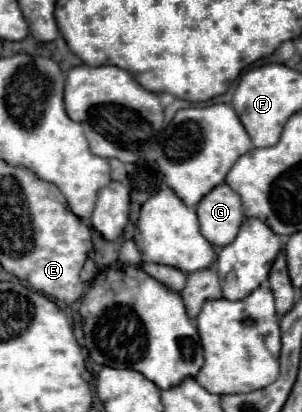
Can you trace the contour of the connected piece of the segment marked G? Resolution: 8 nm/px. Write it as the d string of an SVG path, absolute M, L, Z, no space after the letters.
M220 184L210 190L198 204L198 222L202 236L222 248L236 238L240 224L244 222L242 202L228 184Z

